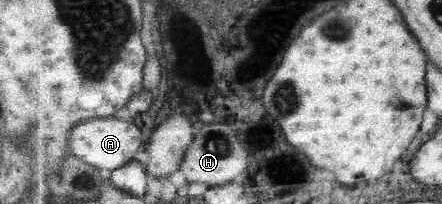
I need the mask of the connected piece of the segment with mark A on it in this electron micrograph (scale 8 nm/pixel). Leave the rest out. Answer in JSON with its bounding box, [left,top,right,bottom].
[69,115,146,173]

